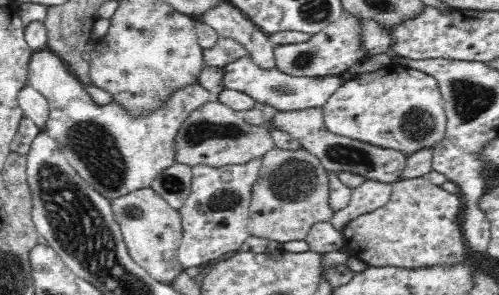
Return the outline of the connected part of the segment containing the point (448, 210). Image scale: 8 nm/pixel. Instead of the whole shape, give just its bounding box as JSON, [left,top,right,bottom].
[343,177,467,269]

